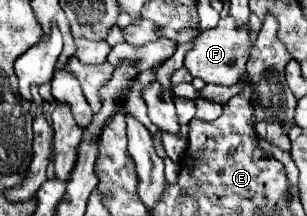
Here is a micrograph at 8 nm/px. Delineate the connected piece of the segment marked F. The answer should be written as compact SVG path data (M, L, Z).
M221 18L219 26L213 30L203 30L185 52L185 68L193 78L201 78L207 84L223 84L231 86L237 84L237 76L245 72L245 62L249 56L249 32L247 28L237 30L233 18Z

